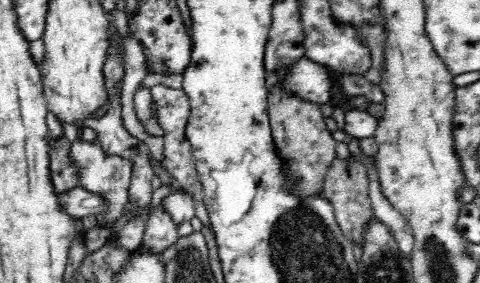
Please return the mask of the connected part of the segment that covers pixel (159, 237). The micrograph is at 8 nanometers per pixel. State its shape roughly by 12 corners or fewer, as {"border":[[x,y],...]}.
{"border":[[159,205],[148,216],[141,247],[161,256],[179,238]]}

